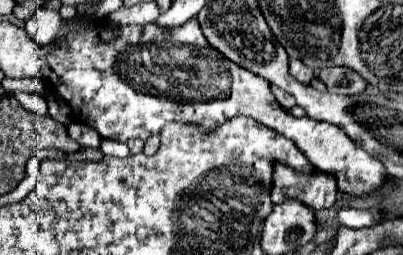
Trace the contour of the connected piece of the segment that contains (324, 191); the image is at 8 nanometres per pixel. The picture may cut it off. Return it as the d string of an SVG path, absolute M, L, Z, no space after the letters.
M276 164L274 168L274 186L270 192L274 204L294 198L302 200L302 204L312 210L324 210L336 202L336 192L334 178L320 170L314 174L302 174L282 164Z

